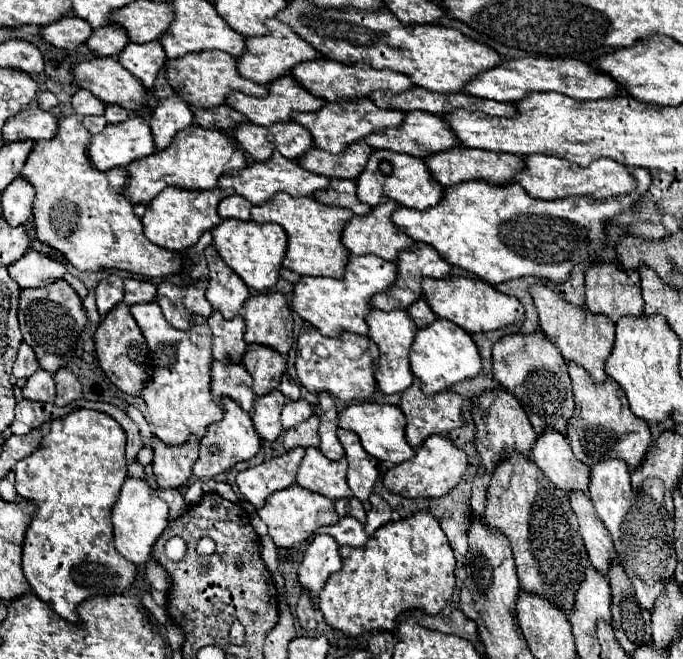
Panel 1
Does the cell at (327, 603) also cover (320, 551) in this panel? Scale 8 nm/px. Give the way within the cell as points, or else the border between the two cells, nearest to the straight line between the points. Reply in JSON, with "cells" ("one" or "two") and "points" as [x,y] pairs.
{"cells":"two","points":[[315,600],[318,593],[323,589],[325,582],[329,579],[329,576],[339,572],[342,568],[342,558],[339,552],[340,546]]}

